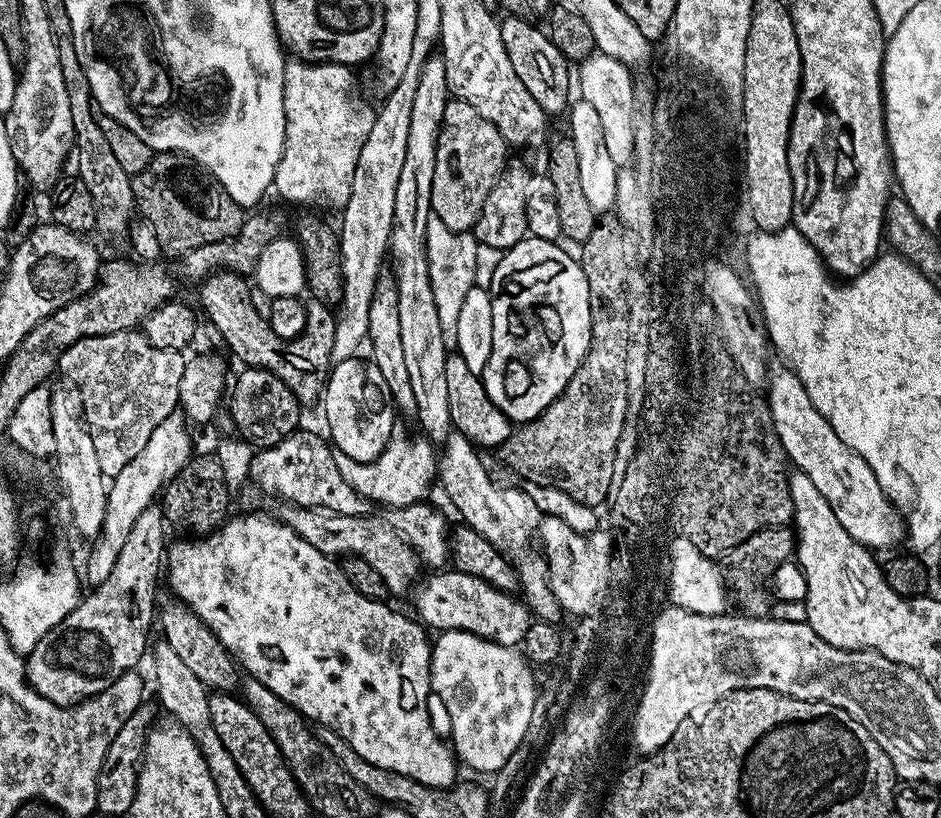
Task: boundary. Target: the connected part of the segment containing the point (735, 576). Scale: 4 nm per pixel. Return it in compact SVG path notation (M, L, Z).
M791 527L763 528L754 533L746 542L734 546L726 553L726 560L732 563L730 592L740 603L739 611L750 618L765 619L771 613L774 603L773 580L775 571L783 563L791 561L796 551L796 538Z

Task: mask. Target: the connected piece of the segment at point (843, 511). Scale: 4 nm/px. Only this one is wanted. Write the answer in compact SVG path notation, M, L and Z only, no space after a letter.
M773 363L768 370L767 388L768 409L785 457L794 465L795 471L806 474L806 478L818 486L818 494L830 502L830 510L834 510L834 518L842 522L842 530L869 550L892 548L899 540L903 541L906 536L903 516L878 486L874 470L870 470L867 462L834 434L834 426L814 410L814 402L810 402L810 394L806 394L798 374L783 363Z

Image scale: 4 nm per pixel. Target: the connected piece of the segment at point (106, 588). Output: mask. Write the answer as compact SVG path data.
M159 503L146 506L134 523L133 530L122 548L121 556L114 564L110 576L101 585L93 587L81 599L76 609L62 619L62 622L42 635L41 641L26 656L26 675L28 685L42 698L55 704L71 706L81 704L83 700L105 692L123 672L133 671L136 663L144 656L148 648L148 631L154 628L154 613L158 608L158 591L156 592L156 575L161 575L162 565L166 560L166 543L164 544L166 517Z

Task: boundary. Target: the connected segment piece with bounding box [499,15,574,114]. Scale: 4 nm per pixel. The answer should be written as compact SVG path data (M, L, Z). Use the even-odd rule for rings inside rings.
M505 15L499 21L502 34L502 46L506 46L506 54L510 54L510 66L514 66L514 74L518 74L518 82L530 90L530 98L542 106L546 114L563 113L569 107L568 91L573 91L574 84L568 81L570 62L554 46L551 35L540 28L535 28L531 19L522 16Z

